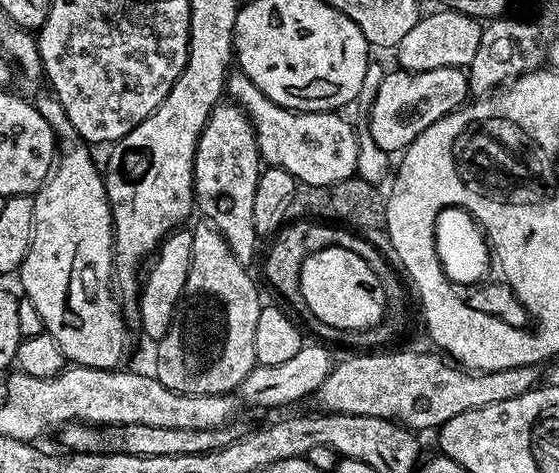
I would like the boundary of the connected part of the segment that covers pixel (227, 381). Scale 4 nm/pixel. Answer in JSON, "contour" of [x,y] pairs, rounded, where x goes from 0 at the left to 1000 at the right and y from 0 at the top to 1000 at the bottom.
{"contour":[[[356,469],[342,490],[345,545],[338,588],[313,649],[302,698],[275,729],[274,793],[302,825],[347,837],[413,833],[456,780],[453,712],[467,636],[440,564],[413,535],[411,520],[388,484]]]}

